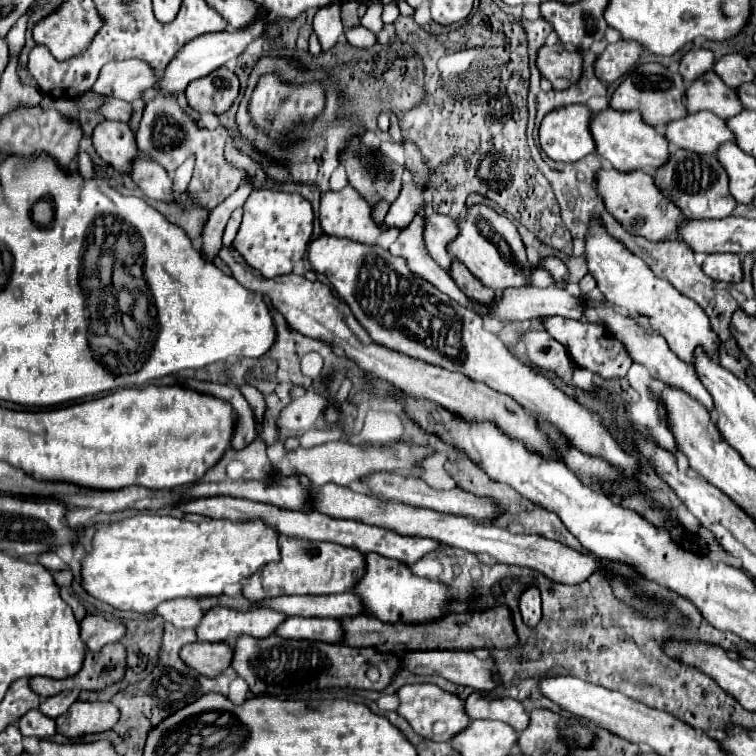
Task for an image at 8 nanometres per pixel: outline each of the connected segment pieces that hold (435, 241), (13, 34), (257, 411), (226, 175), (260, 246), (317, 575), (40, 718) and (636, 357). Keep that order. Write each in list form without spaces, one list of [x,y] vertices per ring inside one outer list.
[[[427,212],[423,220],[425,220],[425,224],[423,224],[423,242],[425,242],[427,252],[431,254],[431,258],[439,266],[449,270],[451,258],[449,258],[445,246],[457,234],[455,220],[449,218],[449,216],[443,216],[439,212]]]
[[[27,14],[25,16],[21,16],[21,18],[25,18],[25,24],[15,24],[11,30],[9,30],[9,46],[11,46],[11,50],[9,50],[9,56],[17,56],[19,52],[21,52],[21,48],[23,48],[23,44],[25,44],[25,30],[27,30]]]
[[[244,384],[238,388],[253,409],[256,420],[258,422],[262,422],[266,410],[266,405],[261,392],[248,384]]]
[[[159,92],[153,100],[147,102],[139,130],[137,130],[137,148],[141,150],[141,154],[159,162],[167,172],[173,172],[175,168],[179,168],[187,156],[191,154],[195,156],[195,172],[187,188],[187,194],[191,194],[199,204],[207,206],[209,210],[213,210],[219,202],[223,202],[245,178],[241,170],[227,164],[223,156],[225,142],[227,142],[225,128],[215,128],[213,132],[199,130],[195,120],[189,116],[189,112],[177,102],[177,96],[163,94],[163,92]]]
[[[253,190],[243,206],[243,222],[233,240],[233,248],[241,252],[245,262],[259,270],[265,278],[287,274],[293,264],[303,258],[305,246],[313,232],[311,204],[297,192],[283,190]]]
[[[279,538],[281,560],[265,564],[243,586],[243,596],[251,602],[279,594],[337,594],[349,592],[359,582],[365,570],[365,558],[359,550],[345,548],[333,542],[311,542],[303,538]]]
[[[29,710],[19,718],[19,730],[23,736],[37,736],[49,738],[55,734],[55,720],[47,718],[39,710]]]
[[[579,294],[579,300],[583,304],[583,318],[585,322],[595,322],[595,324],[603,324],[611,336],[615,336],[615,340],[619,340],[625,350],[629,352],[631,360],[633,362],[639,362],[643,364],[653,378],[669,384],[669,386],[679,386],[681,390],[687,390],[687,394],[691,394],[691,398],[695,398],[697,402],[701,402],[707,410],[713,410],[713,402],[711,402],[711,396],[707,394],[707,390],[703,390],[703,384],[699,382],[699,378],[695,378],[695,370],[691,364],[683,362],[671,348],[669,344],[665,342],[665,338],[661,334],[655,334],[653,330],[641,326],[635,318],[631,316],[625,316],[621,314],[619,310],[615,310],[615,306],[607,304],[605,298],[593,298],[589,294]]]

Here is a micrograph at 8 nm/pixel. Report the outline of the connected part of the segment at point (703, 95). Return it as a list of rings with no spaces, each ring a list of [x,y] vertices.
[[[713,70],[697,78],[685,90],[685,106],[689,112],[709,110],[719,118],[731,118],[743,110],[737,94]]]

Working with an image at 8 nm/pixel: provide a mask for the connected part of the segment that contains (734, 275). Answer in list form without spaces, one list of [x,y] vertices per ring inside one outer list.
[[[707,254],[703,262],[703,272],[721,282],[741,280],[741,260],[737,254]]]

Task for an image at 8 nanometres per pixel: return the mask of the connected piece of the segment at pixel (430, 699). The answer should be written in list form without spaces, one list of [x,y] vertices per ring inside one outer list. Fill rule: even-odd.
[[[405,684],[397,690],[397,696],[399,696],[397,714],[403,716],[411,724],[411,728],[427,740],[445,742],[453,738],[469,722],[467,714],[463,714],[463,700],[457,694],[445,692],[435,684]]]

